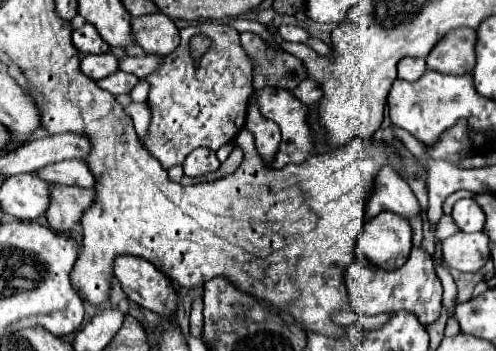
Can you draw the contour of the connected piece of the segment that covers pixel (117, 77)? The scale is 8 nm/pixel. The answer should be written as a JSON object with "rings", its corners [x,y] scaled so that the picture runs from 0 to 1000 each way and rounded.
{"rings":[[[234,202],[230,214],[218,214],[202,231],[194,231],[206,254],[222,259],[226,271],[242,271],[242,265],[262,265],[270,254],[270,242],[278,236],[278,219],[254,202]]]}

